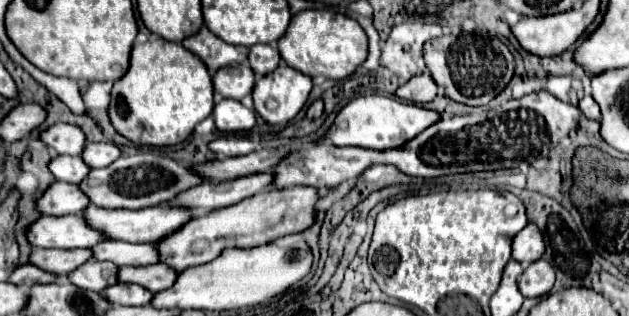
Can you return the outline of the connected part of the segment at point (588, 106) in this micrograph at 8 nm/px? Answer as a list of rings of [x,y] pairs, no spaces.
[[[584,95],[584,97],[580,99],[578,107],[580,107],[580,111],[582,111],[582,115],[584,115],[586,119],[600,121],[600,109],[598,109],[598,103],[596,103],[590,95]]]

